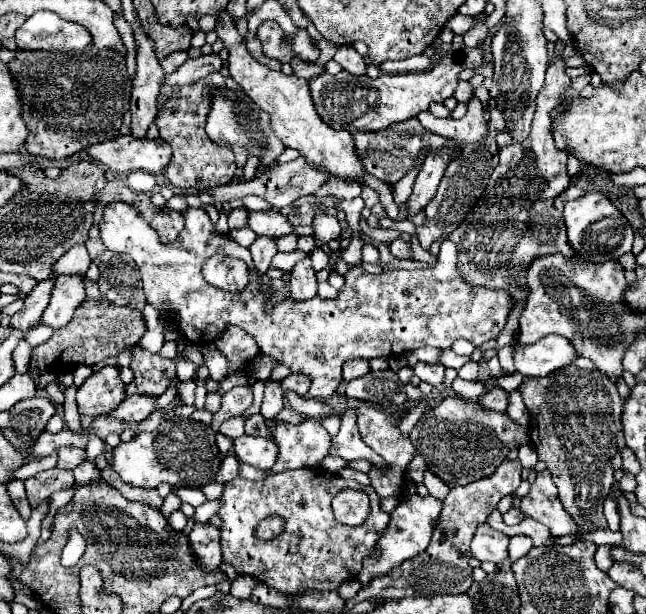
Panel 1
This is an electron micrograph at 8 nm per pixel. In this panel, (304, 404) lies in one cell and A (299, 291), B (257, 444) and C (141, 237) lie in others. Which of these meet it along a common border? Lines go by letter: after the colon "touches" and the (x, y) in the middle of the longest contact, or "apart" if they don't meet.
A: apart
B: apart
C: touches (317, 399)

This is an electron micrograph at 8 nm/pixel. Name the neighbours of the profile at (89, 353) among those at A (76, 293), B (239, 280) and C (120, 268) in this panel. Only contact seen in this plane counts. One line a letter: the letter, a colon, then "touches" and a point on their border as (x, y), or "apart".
A: touches (72, 316)
B: apart
C: touches (122, 305)

